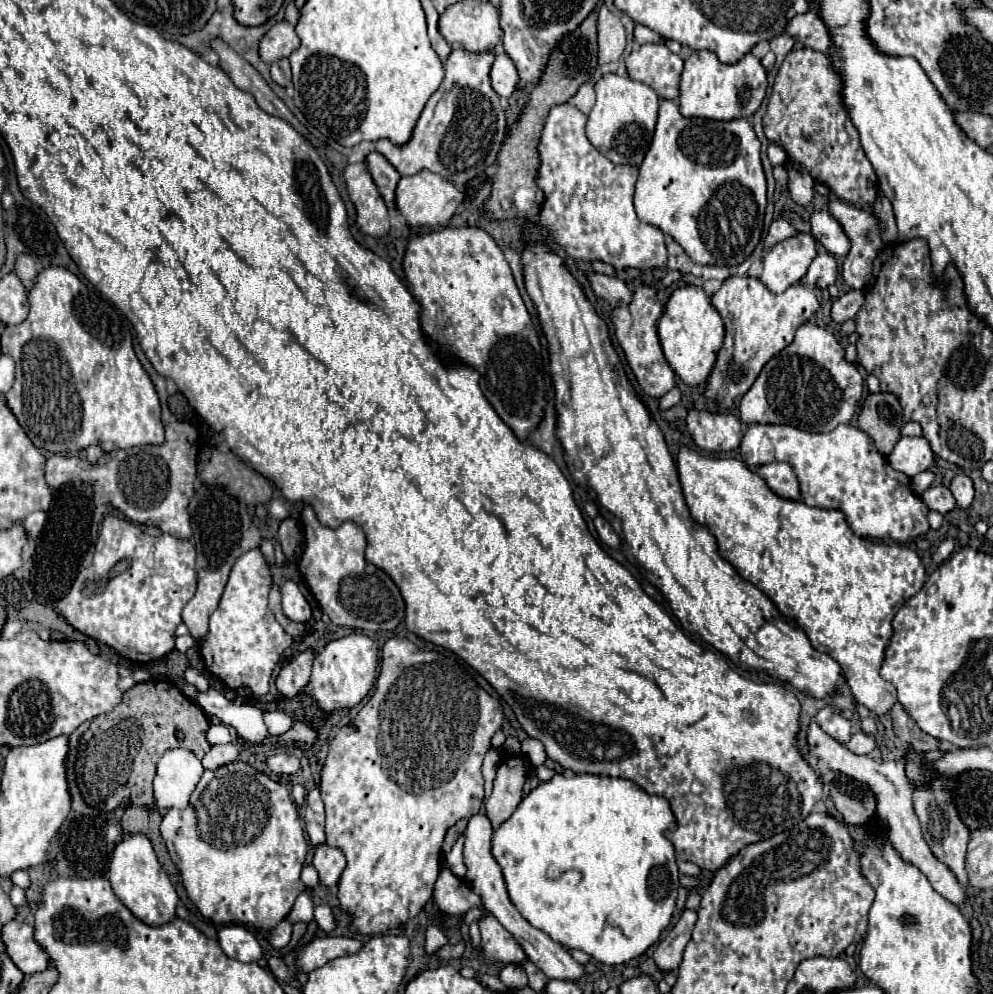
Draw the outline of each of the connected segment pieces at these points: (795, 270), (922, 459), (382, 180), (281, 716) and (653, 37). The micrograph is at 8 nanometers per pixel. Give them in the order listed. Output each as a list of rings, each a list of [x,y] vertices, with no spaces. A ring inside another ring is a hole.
[[[798,232],[796,236],[790,236],[776,244],[764,256],[764,270],[760,280],[766,284],[770,292],[780,294],[806,274],[814,256],[816,256],[814,238],[810,234]]]
[[[900,438],[894,450],[888,454],[888,462],[896,472],[914,478],[934,464],[934,452],[926,438]]]
[[[368,152],[366,154],[366,164],[368,164],[368,172],[370,172],[374,184],[378,186],[378,192],[380,192],[382,200],[386,202],[388,210],[394,210],[394,186],[398,184],[400,174],[378,152]]]
[[[266,712],[266,714],[264,714],[264,722],[266,722],[270,734],[280,736],[280,734],[284,734],[286,730],[292,728],[294,718],[292,718],[290,714],[286,714],[286,712]]]
[[[636,24],[636,28],[634,28],[634,40],[638,44],[648,44],[648,42],[660,44],[660,42],[664,42],[664,36],[660,36],[658,32],[654,32],[654,30],[650,30],[650,28],[642,26],[642,24]]]

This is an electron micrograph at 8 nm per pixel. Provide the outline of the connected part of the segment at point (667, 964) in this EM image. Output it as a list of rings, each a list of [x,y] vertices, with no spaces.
[[[684,910],[680,920],[676,922],[676,926],[658,944],[658,948],[654,950],[654,960],[656,960],[658,968],[662,968],[662,970],[678,968],[678,964],[682,962],[682,952],[684,952],[686,944],[690,942],[692,928],[696,924],[696,916],[698,914],[694,910]]]

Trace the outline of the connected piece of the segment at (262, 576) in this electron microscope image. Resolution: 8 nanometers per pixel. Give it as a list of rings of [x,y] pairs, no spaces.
[[[258,548],[244,552],[232,566],[220,604],[210,616],[208,634],[200,642],[204,658],[210,660],[210,672],[222,678],[228,688],[250,700],[258,700],[268,694],[270,678],[280,656],[284,650],[296,650],[300,644],[300,638],[290,636],[268,610],[270,586],[270,566],[262,552]]]

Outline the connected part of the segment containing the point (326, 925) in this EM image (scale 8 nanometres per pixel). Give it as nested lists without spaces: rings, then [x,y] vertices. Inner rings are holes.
[[[318,906],[318,910],[316,910],[316,922],[318,922],[318,926],[320,926],[324,932],[330,932],[330,930],[334,928],[332,908],[328,908],[328,906]]]

